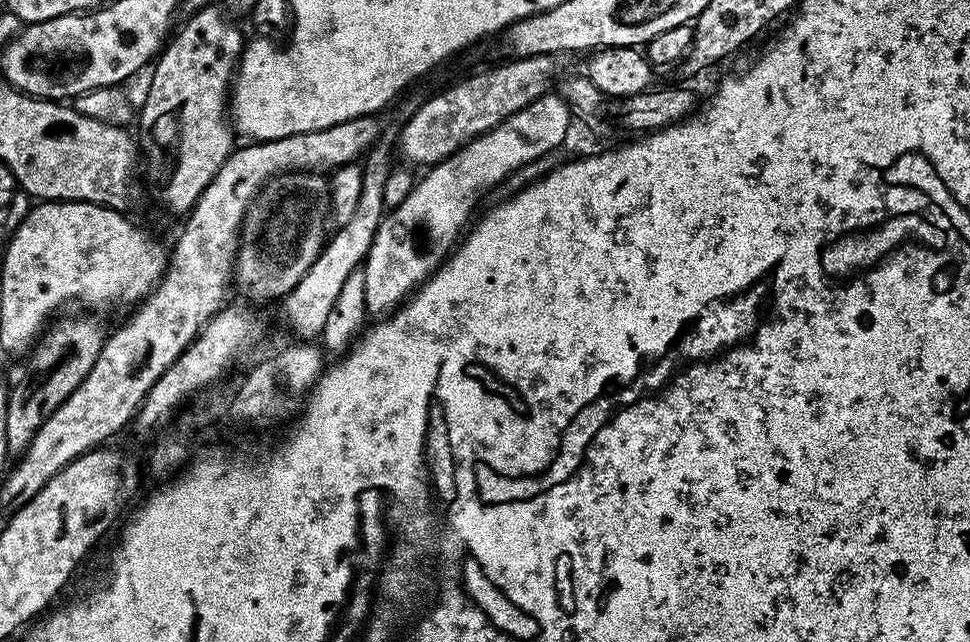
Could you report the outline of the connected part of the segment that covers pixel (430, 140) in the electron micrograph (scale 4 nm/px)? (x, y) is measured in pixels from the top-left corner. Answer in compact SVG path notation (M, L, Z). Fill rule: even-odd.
M536 55L517 57L503 61L504 64L490 69L482 74L474 74L458 84L442 91L417 107L416 113L410 121L405 123L398 136L398 150L408 158L407 163L412 166L424 164L431 166L445 160L448 156L468 144L474 137L496 127L508 116L512 116L520 109L524 109L532 101L549 93L552 76L558 66L553 55Z

